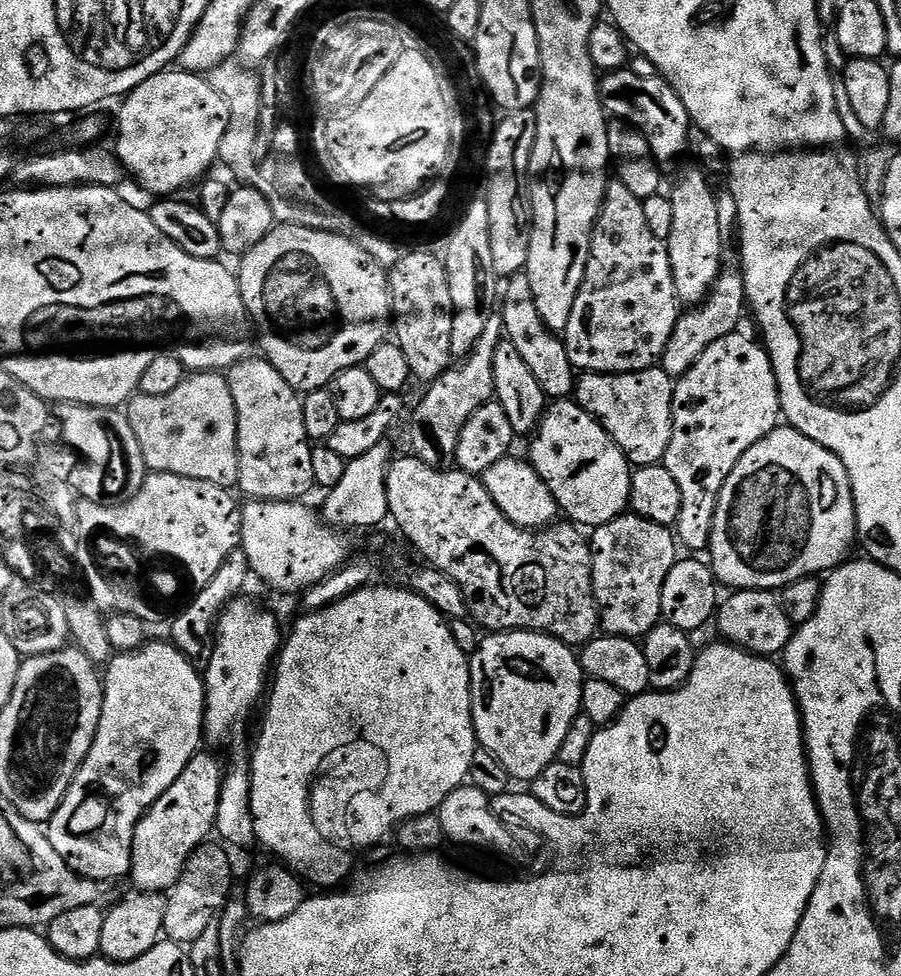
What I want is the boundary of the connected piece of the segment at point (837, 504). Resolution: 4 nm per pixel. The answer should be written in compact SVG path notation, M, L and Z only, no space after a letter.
M778 426L766 438L762 438L754 446L750 446L750 450L746 450L746 454L742 454L738 466L734 466L730 478L726 478L726 486L722 488L722 494L716 507L714 526L712 527L712 543L710 545L712 560L710 559L710 567L713 576L723 587L725 584L728 590L743 590L745 588L757 588L760 592L782 590L786 585L799 580L819 577L821 575L819 572L828 574L839 568L841 564L849 559L848 551L852 548L852 540L854 544L856 539L856 503L852 493L850 474L846 470L846 466L842 466L842 462L836 455L830 450L826 450L826 446L806 438L806 434L802 434L797 428Z

